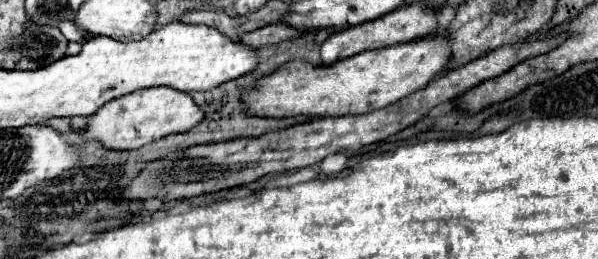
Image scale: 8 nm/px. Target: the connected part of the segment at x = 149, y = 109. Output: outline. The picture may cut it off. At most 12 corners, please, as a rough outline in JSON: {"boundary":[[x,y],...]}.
{"boundary":[[150,87],[100,107],[84,129],[104,149],[184,133],[204,113],[188,93]]}

